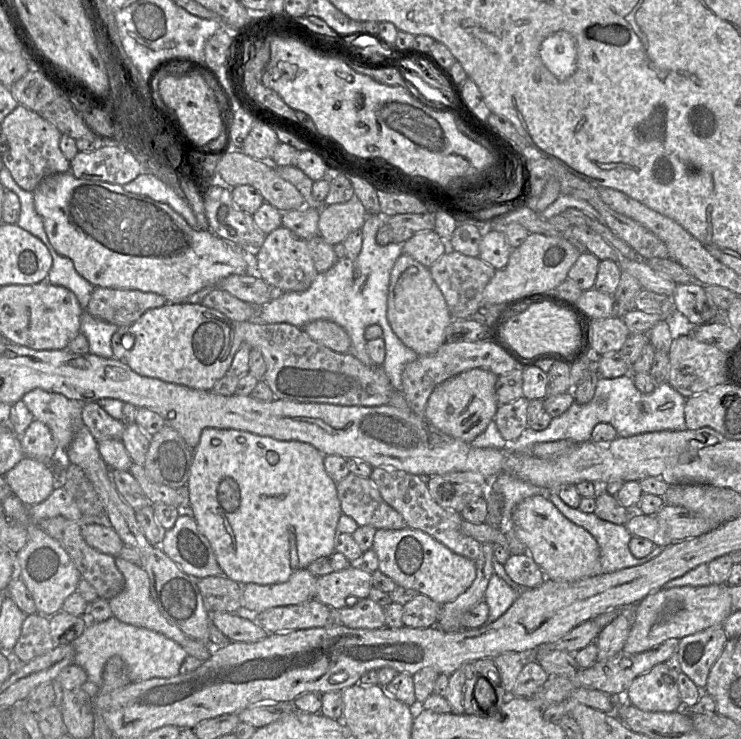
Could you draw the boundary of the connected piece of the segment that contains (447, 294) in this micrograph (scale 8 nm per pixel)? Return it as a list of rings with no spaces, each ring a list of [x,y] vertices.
[[[448,249],[429,270],[433,280],[444,296],[452,319],[470,318],[483,305],[483,290],[495,273],[495,269],[479,257],[466,256],[453,249]]]

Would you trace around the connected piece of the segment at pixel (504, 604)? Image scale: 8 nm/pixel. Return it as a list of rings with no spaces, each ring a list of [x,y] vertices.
[[[494,573],[484,595],[484,601],[489,607],[487,623],[492,623],[504,615],[519,595],[519,591],[513,589]]]

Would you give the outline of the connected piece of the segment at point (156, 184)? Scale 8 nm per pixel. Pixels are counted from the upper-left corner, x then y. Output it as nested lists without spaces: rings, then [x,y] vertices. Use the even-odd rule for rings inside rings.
[[[140,174],[130,183],[122,186],[125,191],[146,196],[164,203],[179,214],[193,229],[198,228],[197,221],[187,203],[176,191],[154,174]]]

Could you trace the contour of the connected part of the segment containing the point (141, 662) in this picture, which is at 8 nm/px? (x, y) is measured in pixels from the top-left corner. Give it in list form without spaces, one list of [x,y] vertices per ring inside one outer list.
[[[113,616],[103,622],[88,622],[84,632],[70,644],[75,650],[74,664],[86,671],[88,676],[86,687],[90,689],[99,689],[103,681],[105,664],[112,656],[122,658],[131,682],[177,676],[181,664],[188,656],[178,643],[163,634],[121,622]]]

